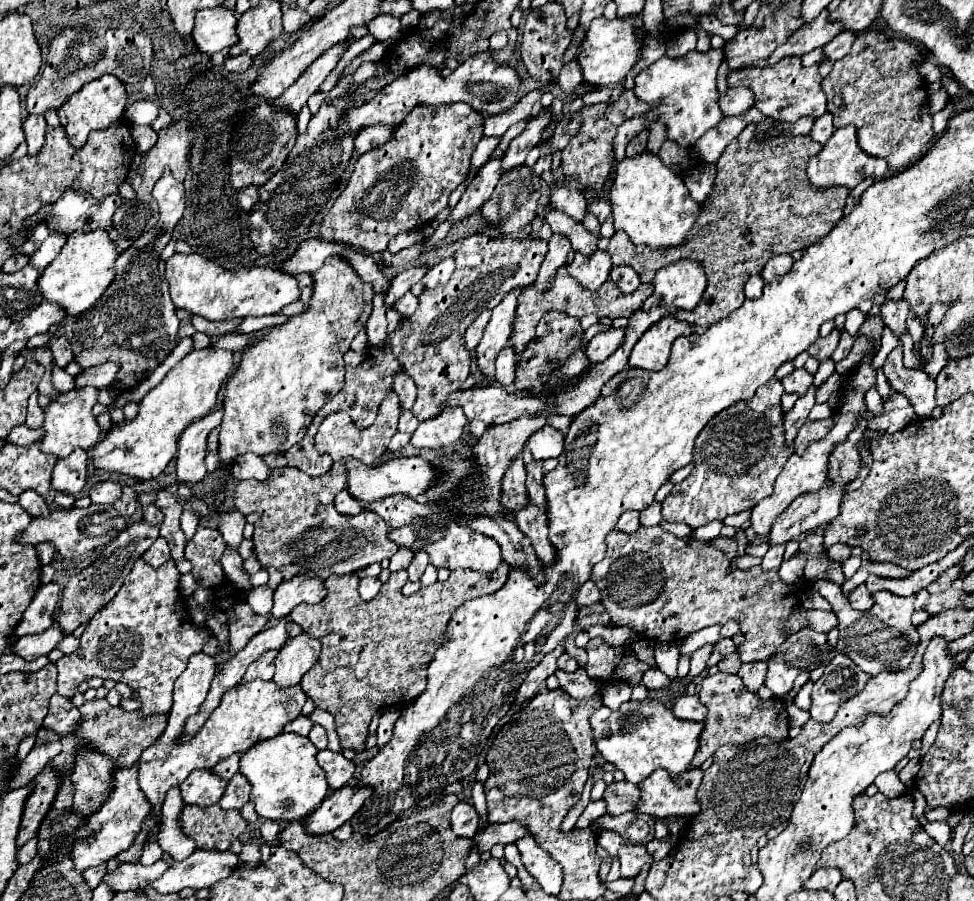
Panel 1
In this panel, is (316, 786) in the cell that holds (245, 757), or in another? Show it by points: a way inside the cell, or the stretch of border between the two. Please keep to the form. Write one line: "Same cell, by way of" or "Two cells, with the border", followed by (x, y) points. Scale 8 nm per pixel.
Same cell, by way of (304, 777)

